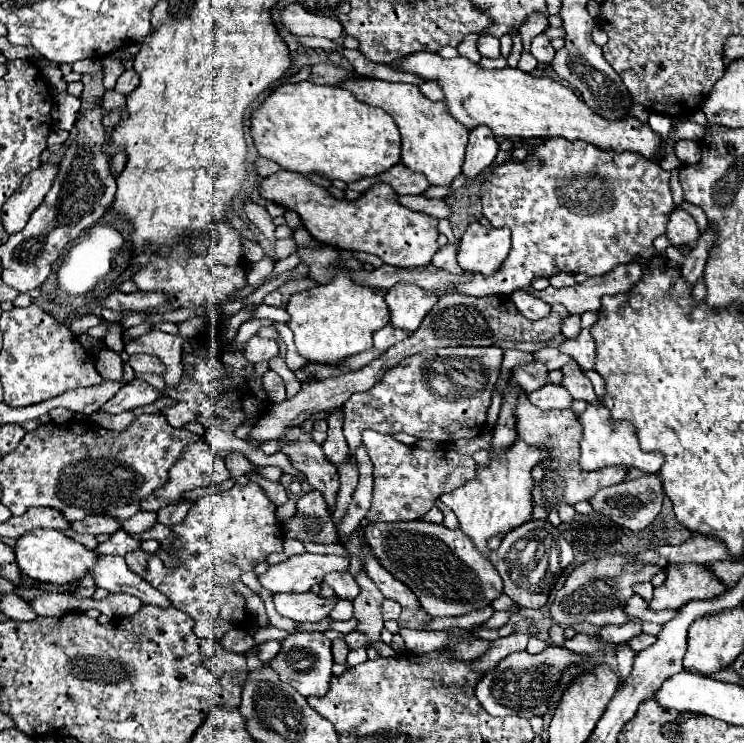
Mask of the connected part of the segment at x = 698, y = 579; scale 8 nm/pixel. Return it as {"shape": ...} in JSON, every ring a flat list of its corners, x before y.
{"shape":[[666,565,666,581,654,589,654,599,650,601,650,609,680,609,692,599,714,599,726,591,726,585,718,581,718,577,710,577,702,565]]}

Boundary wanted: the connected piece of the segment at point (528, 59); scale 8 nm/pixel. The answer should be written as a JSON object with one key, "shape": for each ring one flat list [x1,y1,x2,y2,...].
{"shape":[[523,50,518,63,518,68,526,73,532,72,538,66,537,60,529,51]]}

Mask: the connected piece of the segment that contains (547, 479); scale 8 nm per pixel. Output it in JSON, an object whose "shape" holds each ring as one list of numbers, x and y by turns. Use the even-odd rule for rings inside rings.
{"shape":[[522,393,516,407,516,431,518,431,518,437,530,445,550,447,550,457,538,463,532,471,532,477,534,477,532,501,548,511,558,509,560,505,574,505,578,501,588,501,596,491,610,487,614,483,622,483,622,479,626,479,628,469,610,467,610,469,598,469,598,471,586,473,578,465,578,445,582,439,582,425,578,425,578,417,570,409,542,411,528,401,526,393]]}

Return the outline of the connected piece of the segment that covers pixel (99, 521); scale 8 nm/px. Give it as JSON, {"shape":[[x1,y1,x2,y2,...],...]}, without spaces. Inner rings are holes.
{"shape":[[90,515,86,519,82,519,80,523,74,521,70,527,76,531,76,533,92,533,92,535,98,535,98,533,116,533,120,529,120,521,116,519,110,519,110,517,102,517,102,515]]}

